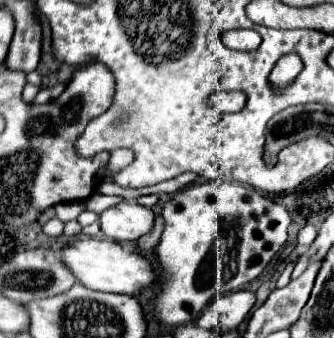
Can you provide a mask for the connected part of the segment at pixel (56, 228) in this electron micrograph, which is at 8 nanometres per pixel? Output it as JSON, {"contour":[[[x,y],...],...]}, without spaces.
{"contour":[[[57,217],[51,219],[51,221],[47,221],[47,223],[43,225],[43,231],[45,231],[49,237],[59,237],[59,235],[63,233],[63,229],[64,223]]]}

